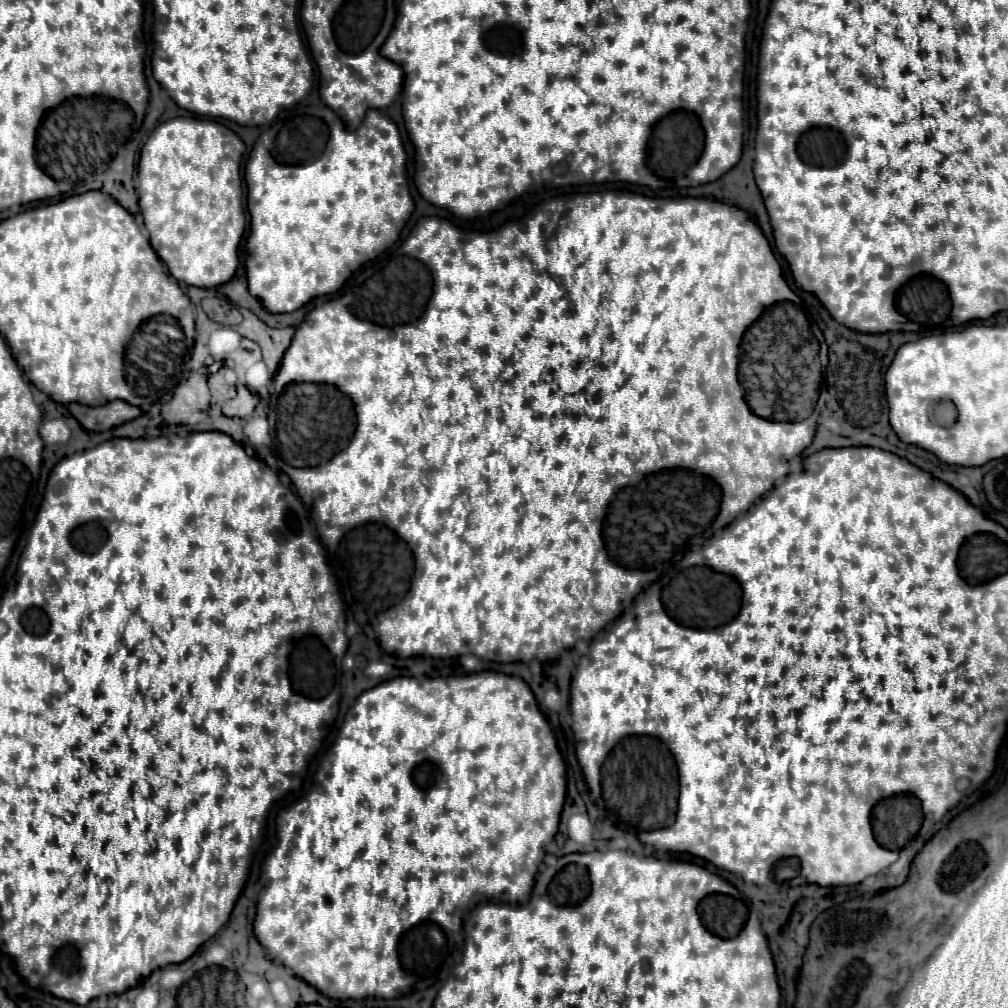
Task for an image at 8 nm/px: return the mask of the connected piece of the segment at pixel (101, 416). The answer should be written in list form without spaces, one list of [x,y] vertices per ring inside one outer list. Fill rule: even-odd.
[[[113,400],[103,406],[85,406],[79,402],[69,404],[69,412],[81,422],[85,430],[103,432],[113,426],[121,426],[141,414],[141,408],[125,402],[125,400]]]

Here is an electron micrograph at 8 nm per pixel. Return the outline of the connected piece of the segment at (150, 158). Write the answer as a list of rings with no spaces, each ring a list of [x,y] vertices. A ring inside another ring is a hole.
[[[173,118],[173,120],[167,120],[163,124],[159,124],[153,130],[153,134],[149,136],[149,140],[145,142],[145,146],[141,150],[139,174],[137,174],[137,180],[139,180],[139,206],[141,206],[141,212],[143,212],[145,228],[149,230],[149,236],[151,236],[151,246],[159,254],[159,258],[167,264],[167,270],[175,280],[185,282],[189,286],[213,288],[213,286],[229,282],[233,278],[233,274],[237,272],[237,266],[239,266],[239,252],[237,250],[239,250],[239,244],[241,244],[241,238],[243,238],[243,232],[245,232],[245,214],[243,214],[243,204],[241,204],[241,198],[243,198],[241,158],[243,158],[243,154],[245,154],[243,140],[231,128],[227,128],[227,126],[223,126],[215,120],[209,120],[209,118]]]

